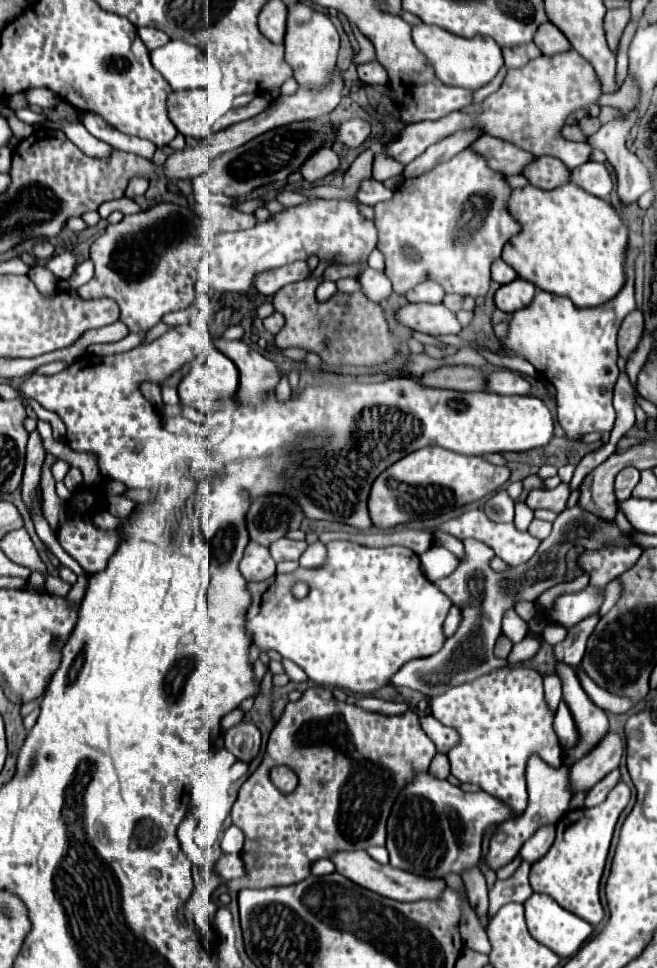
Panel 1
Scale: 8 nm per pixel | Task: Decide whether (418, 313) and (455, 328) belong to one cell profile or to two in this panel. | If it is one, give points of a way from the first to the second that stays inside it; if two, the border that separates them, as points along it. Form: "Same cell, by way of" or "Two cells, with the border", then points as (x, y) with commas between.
Same cell, by way of (436, 313)

